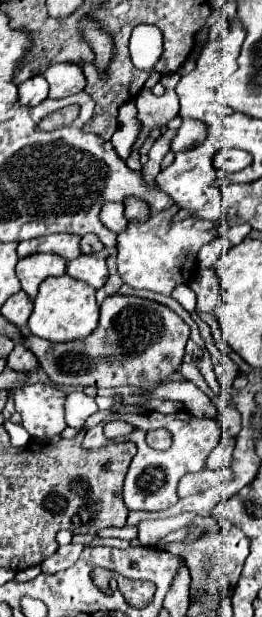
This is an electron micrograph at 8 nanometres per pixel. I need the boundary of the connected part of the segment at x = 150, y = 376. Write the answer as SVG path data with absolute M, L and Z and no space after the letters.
M109 295L101 303L97 329L79 341L51 343L25 333L25 345L35 353L39 365L55 385L93 385L93 387L149 387L163 383L181 367L189 325L169 307L133 297Z

